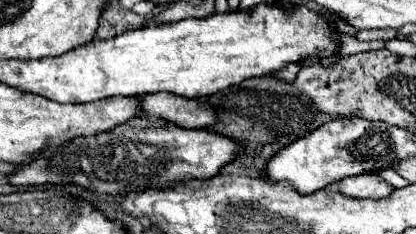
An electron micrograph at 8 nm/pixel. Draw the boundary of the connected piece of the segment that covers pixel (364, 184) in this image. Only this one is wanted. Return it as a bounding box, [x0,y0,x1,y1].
[338,174,394,198]

